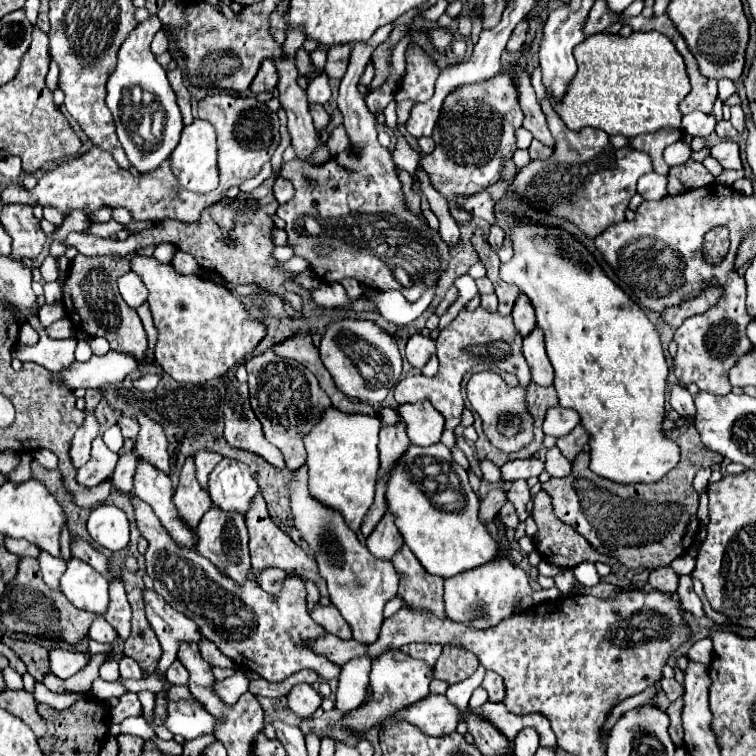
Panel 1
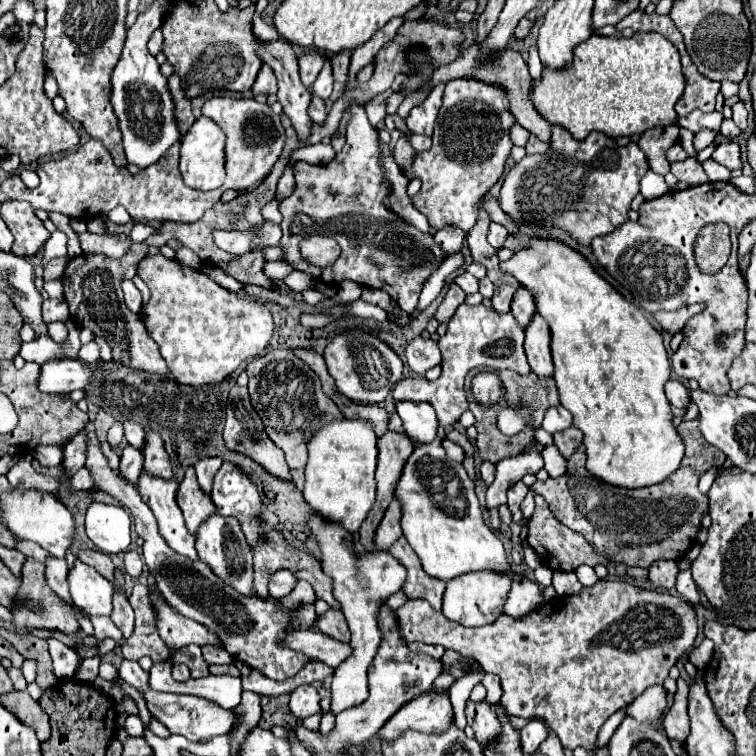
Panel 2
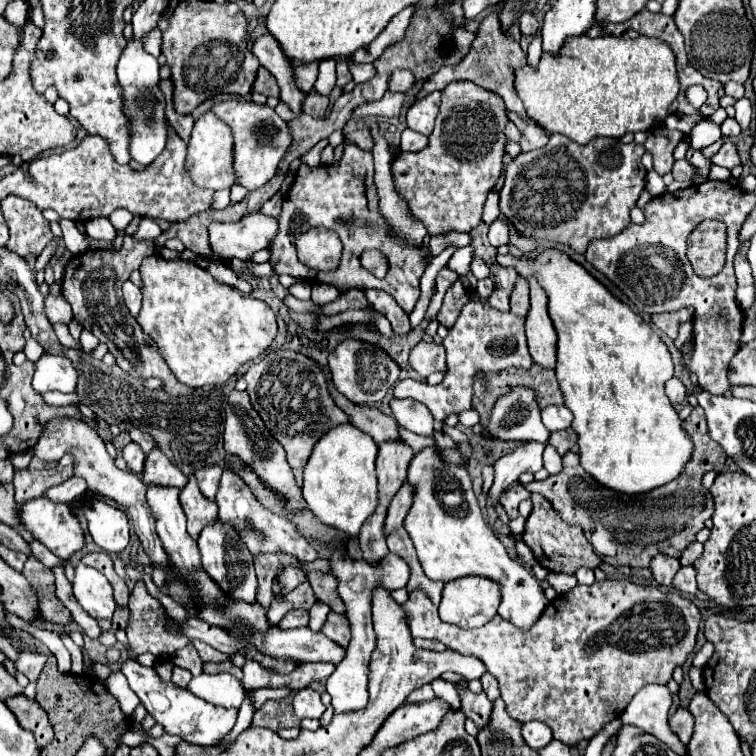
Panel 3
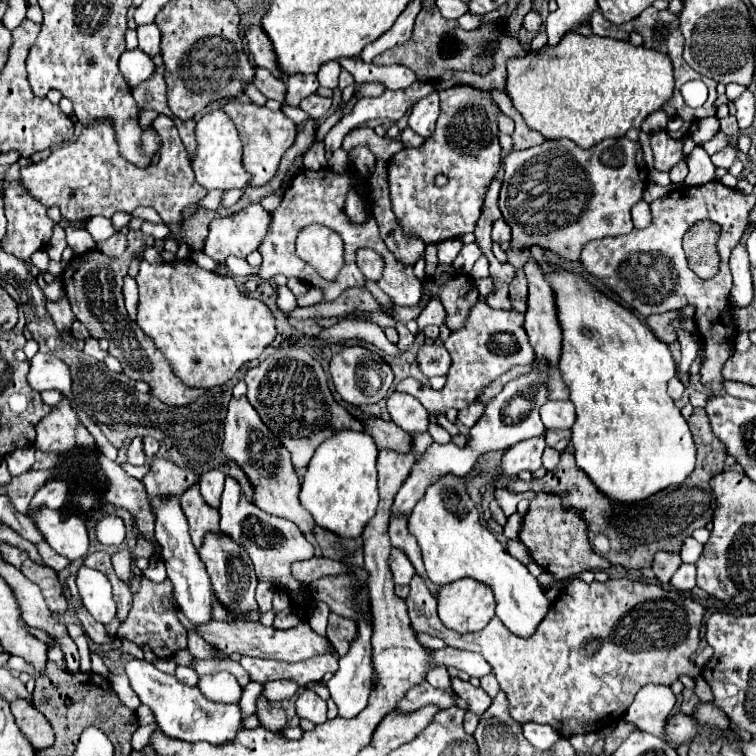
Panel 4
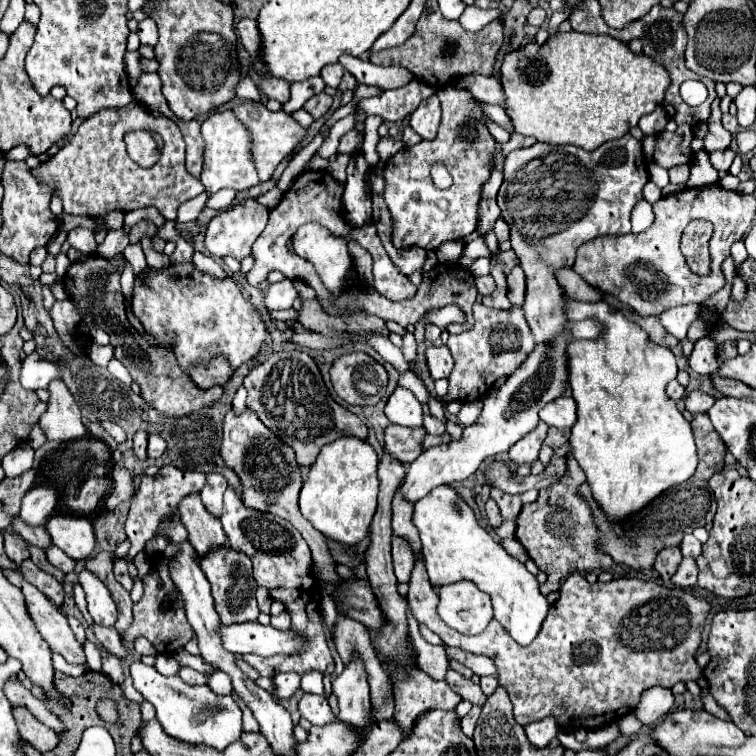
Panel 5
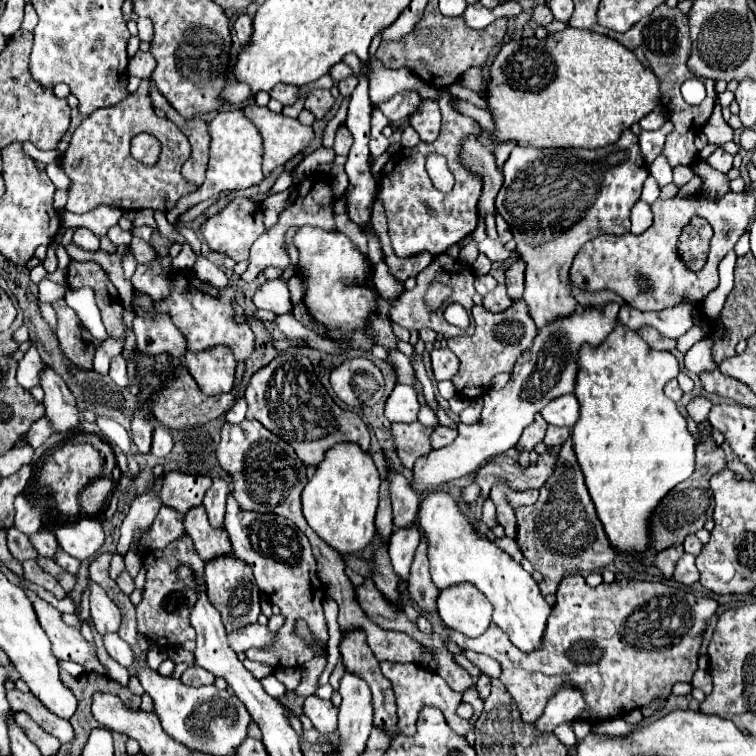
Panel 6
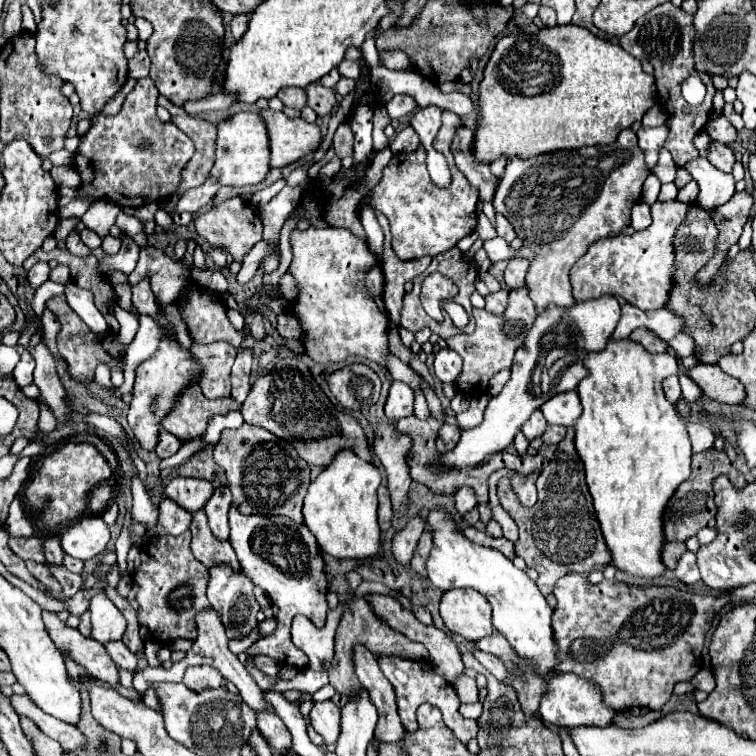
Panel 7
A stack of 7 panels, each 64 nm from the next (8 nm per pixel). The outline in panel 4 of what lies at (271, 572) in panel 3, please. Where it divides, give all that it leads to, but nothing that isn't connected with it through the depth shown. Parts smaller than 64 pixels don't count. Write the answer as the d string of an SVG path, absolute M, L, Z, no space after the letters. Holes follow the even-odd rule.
M258 584L256 588L256 600L258 600L258 606L260 606L260 612L268 612L272 608L272 594L274 594L274 588L270 584Z

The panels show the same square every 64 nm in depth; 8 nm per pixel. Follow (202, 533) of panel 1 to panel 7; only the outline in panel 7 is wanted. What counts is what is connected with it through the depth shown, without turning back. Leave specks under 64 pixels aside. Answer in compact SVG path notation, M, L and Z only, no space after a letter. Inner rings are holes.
M212 568L210 582L208 582L208 600L218 612L228 638L246 638L258 624L256 612L260 610L254 594L254 584L248 580L248 576L236 576L234 572L228 572L228 568Z

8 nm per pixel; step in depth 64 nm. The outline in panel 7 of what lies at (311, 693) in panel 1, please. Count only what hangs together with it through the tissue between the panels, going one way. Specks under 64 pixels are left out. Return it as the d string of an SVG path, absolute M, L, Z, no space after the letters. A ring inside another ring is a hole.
M330 700L316 702L310 712L310 724L326 744L336 744L340 736L340 708Z

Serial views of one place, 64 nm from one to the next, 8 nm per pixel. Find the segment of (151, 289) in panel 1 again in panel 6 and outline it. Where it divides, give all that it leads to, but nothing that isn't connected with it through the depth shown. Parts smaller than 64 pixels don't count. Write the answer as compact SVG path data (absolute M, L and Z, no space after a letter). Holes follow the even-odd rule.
M174 272L172 274L172 296L164 300L164 304L156 302L156 312L144 312L142 308L134 308L138 316L156 316L158 312L166 312L172 322L182 330L188 340L188 350L200 352L204 348L212 348L218 344L230 346L234 350L236 360L246 360L254 350L254 332L248 322L234 322L234 290L230 286L216 288L192 276L192 272Z

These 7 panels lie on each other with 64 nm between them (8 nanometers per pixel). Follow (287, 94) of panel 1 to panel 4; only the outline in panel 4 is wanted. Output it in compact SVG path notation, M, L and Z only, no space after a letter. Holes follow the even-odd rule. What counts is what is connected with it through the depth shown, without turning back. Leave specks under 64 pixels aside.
M248 26L244 36L248 40L248 50L254 56L256 66L268 68L276 76L280 76L280 72L276 72L276 58L272 56L272 42L268 40L266 32L260 26Z

